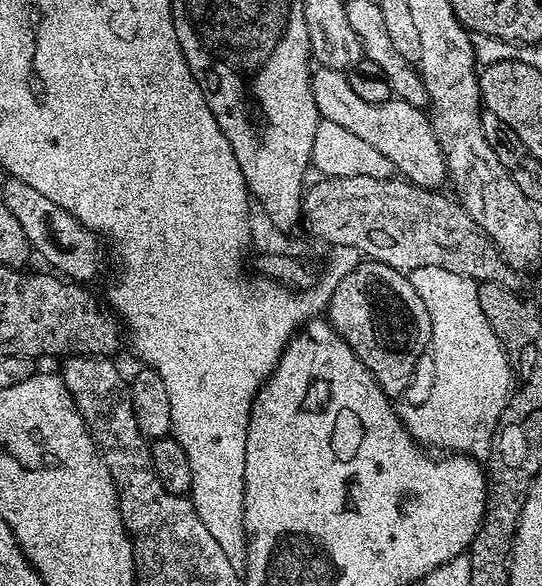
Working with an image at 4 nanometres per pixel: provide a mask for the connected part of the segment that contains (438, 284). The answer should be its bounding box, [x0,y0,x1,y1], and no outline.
[400,265,511,460]

